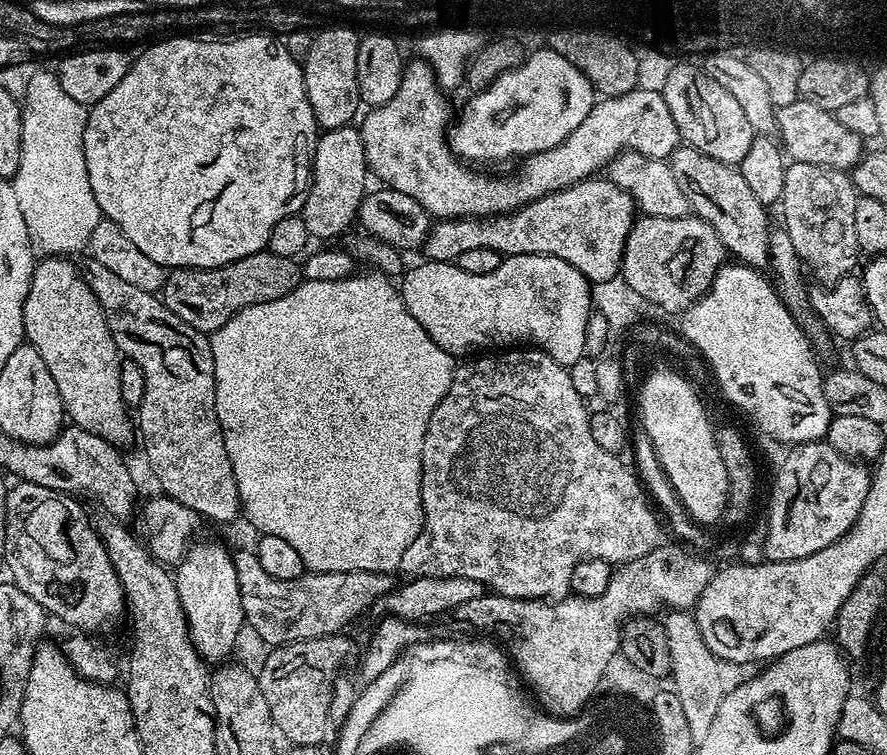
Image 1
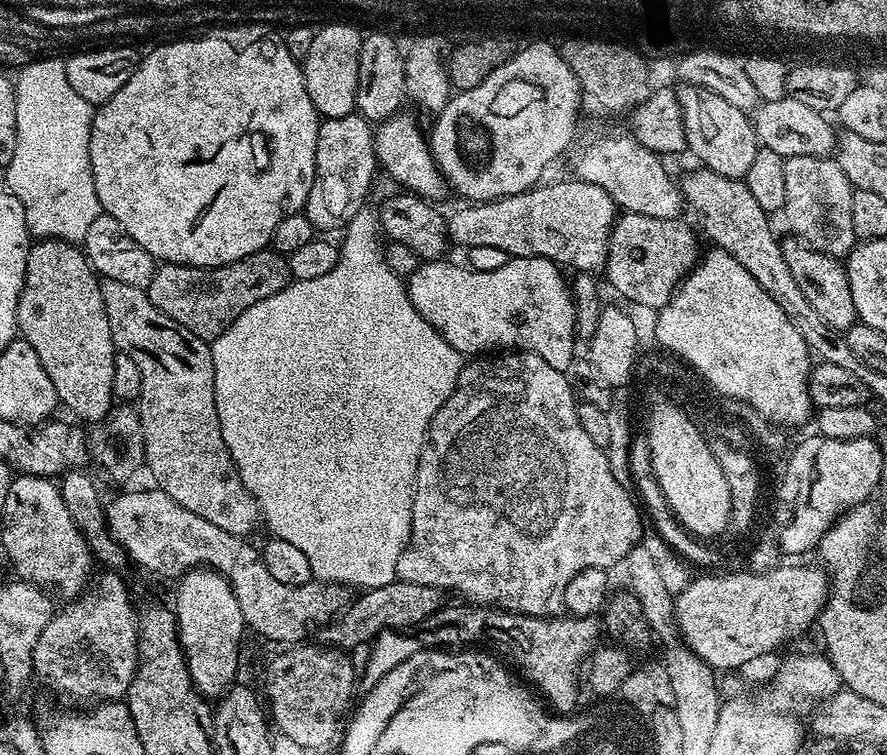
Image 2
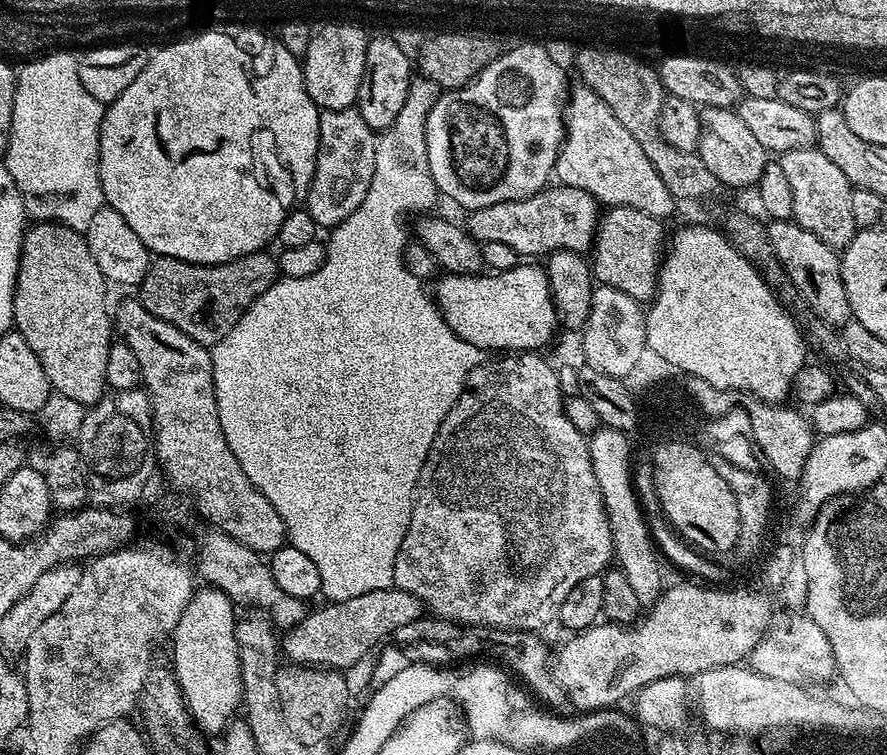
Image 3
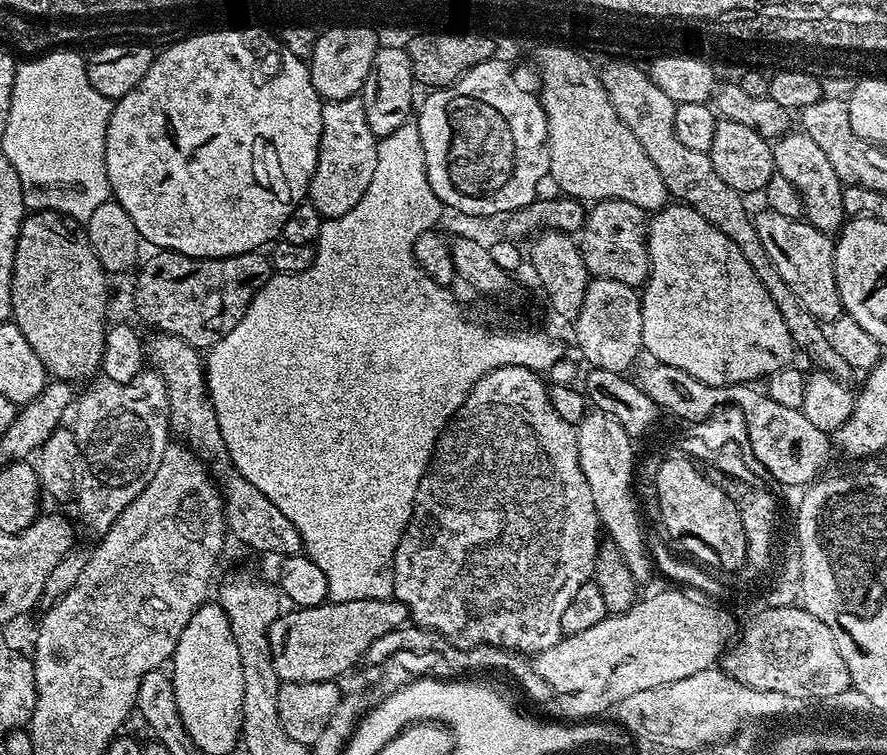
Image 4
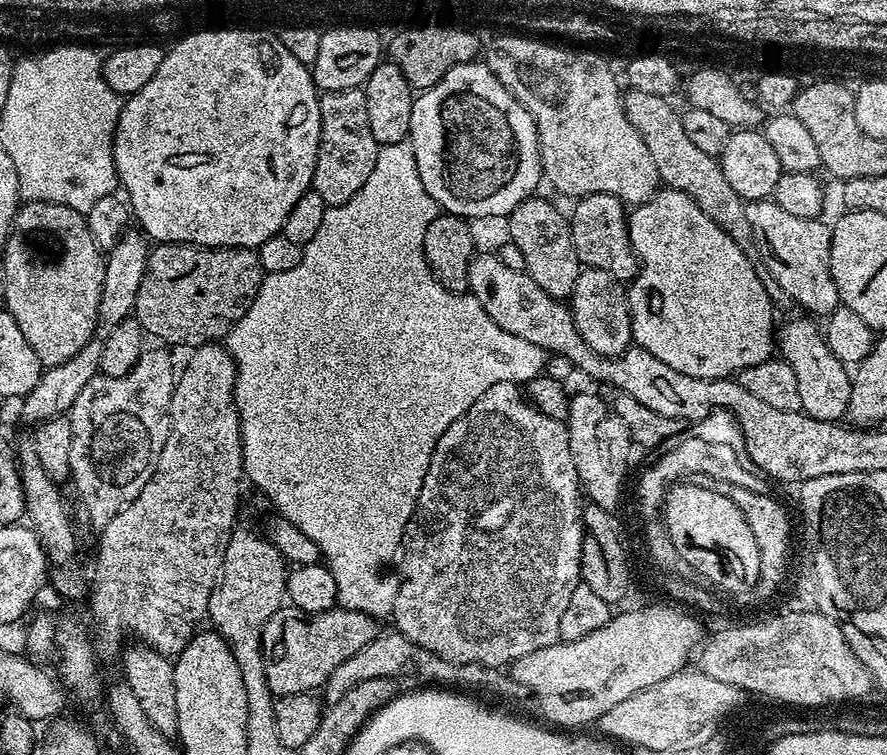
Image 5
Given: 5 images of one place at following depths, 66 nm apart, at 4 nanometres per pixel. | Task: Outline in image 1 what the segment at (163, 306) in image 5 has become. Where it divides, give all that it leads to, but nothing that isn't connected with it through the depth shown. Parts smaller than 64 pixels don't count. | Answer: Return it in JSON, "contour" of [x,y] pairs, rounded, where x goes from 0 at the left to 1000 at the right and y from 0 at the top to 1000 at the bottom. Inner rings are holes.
{"contour":[[[301,331],[268,342],[245,355],[195,355],[186,364],[183,396],[205,426],[231,442],[245,440],[266,413],[295,400],[322,395],[340,375],[340,350]]]}

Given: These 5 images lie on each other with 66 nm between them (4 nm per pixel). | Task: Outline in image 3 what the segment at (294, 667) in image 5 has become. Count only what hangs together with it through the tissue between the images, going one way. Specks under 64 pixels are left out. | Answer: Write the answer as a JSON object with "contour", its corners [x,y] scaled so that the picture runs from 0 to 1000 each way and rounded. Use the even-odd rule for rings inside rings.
{"contour":[[[432,779],[431,781],[417,781],[417,787],[404,787],[404,792],[390,792],[378,797],[370,797],[364,801],[366,805],[353,804],[336,829],[324,833],[318,842],[318,864],[321,870],[325,869],[330,881],[346,882],[348,885],[372,885],[375,887],[393,887],[427,848],[445,844],[446,836],[452,829],[459,829],[461,824],[475,820],[479,815],[480,807],[467,787],[458,787],[458,781],[448,779]]]}

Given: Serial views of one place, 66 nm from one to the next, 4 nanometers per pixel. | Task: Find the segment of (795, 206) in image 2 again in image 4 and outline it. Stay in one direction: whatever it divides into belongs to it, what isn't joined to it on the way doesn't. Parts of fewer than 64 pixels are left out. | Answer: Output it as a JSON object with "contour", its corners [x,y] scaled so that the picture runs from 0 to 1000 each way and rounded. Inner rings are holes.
{"contour":[[[890,172],[873,185],[870,208],[877,232],[887,236],[902,254],[906,274],[905,290],[928,307],[946,309],[954,295],[952,274],[949,273],[949,257],[953,245],[947,242],[945,230],[940,230],[940,220],[936,220],[931,203],[919,191],[918,183],[913,183],[904,172]]]}

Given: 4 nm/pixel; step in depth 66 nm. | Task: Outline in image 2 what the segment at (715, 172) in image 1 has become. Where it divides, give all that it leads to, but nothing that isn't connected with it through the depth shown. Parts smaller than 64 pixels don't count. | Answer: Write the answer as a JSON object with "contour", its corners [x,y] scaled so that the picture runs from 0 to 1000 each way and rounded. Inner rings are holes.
{"contour":[[[786,221],[785,233],[768,237],[767,250],[770,264],[788,282],[789,294],[795,310],[803,318],[806,327],[816,330],[825,342],[835,347],[844,359],[846,366],[866,389],[877,405],[900,442],[904,442],[904,453],[909,453],[912,468],[921,478],[930,477],[939,485],[949,485],[949,490],[961,489],[962,464],[955,452],[953,441],[940,437],[922,417],[922,411],[909,400],[909,389],[904,389],[900,374],[895,374],[895,363],[891,363],[891,352],[886,348],[883,325],[873,315],[873,307],[867,294],[867,282],[859,278],[855,268],[839,241],[806,230],[798,223]]]}

